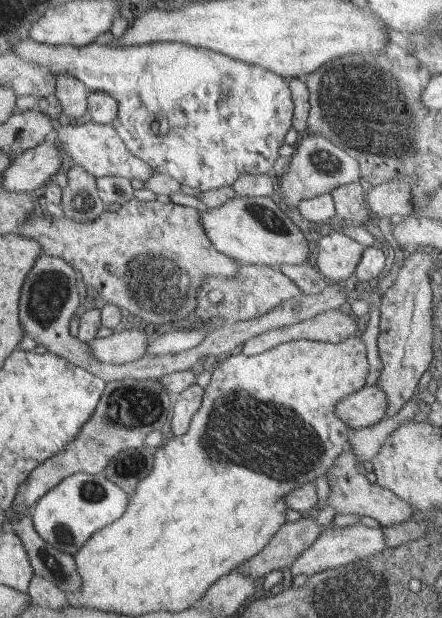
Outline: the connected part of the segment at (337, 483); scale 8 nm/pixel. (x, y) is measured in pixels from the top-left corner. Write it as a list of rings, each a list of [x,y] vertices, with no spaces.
[[[348,444],[348,448],[335,459],[333,467],[327,469],[326,475],[330,480],[329,488],[331,488],[331,493],[328,502],[324,501],[323,506],[330,506],[338,513],[371,516],[371,518],[375,518],[381,526],[391,526],[398,522],[405,522],[413,518],[414,513],[417,513],[414,508],[409,503],[406,503],[400,496],[397,496],[397,494],[391,492],[391,490],[383,489],[383,487],[377,484],[372,484],[366,479],[363,462],[360,462],[360,460],[356,458],[354,452],[352,452],[352,448],[350,448],[350,444]]]

